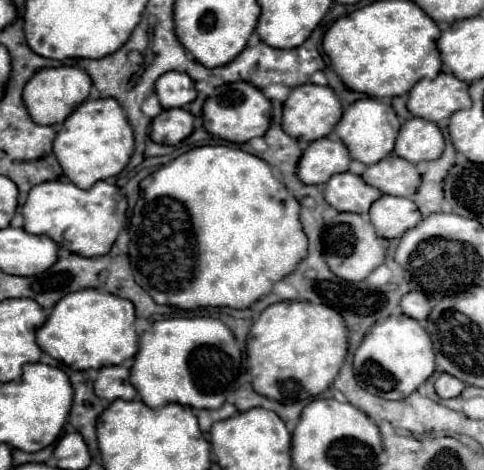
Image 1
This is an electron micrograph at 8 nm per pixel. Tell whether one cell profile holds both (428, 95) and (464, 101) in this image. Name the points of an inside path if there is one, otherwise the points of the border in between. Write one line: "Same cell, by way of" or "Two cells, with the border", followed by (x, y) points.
Same cell, by way of (454, 93)

